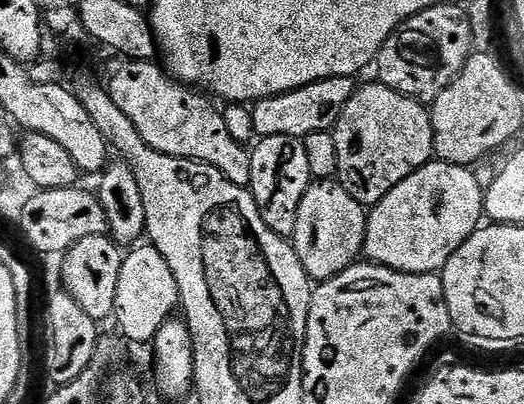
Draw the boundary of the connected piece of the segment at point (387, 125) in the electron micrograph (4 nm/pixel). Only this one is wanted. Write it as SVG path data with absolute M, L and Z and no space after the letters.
M372 80L369 86L361 85L353 92L331 133L338 151L336 178L365 208L378 205L390 188L398 188L406 176L418 172L418 168L434 158L434 128L429 107L382 85L379 80Z

